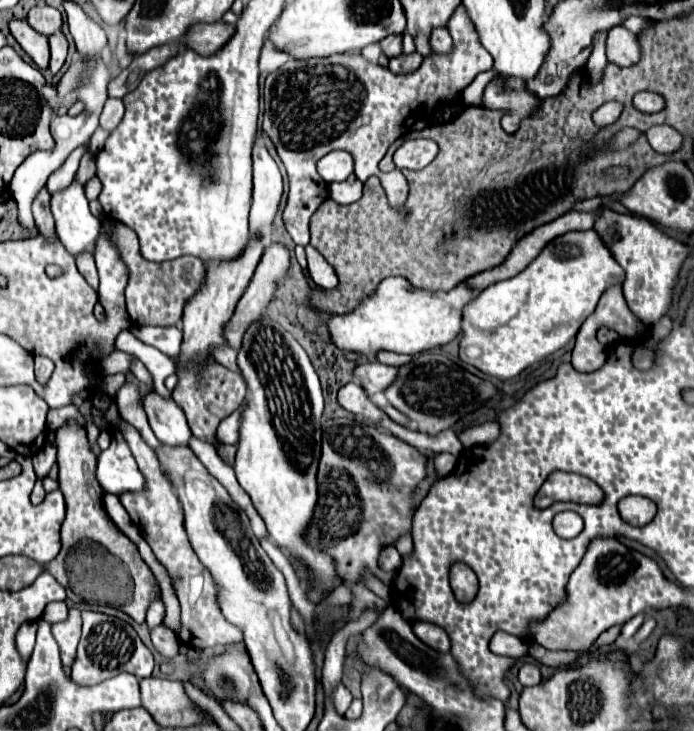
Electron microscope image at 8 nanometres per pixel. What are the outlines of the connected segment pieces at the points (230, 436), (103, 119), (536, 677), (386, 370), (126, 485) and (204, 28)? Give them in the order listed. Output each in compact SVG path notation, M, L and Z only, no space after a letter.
M238 408L236 412L232 412L232 414L228 416L228 418L224 418L224 420L220 422L220 426L218 426L218 432L216 432L216 436L218 436L218 440L220 440L222 444L238 444L240 410L242 410L242 408Z
M108 98L108 102L104 104L104 110L100 114L100 126L106 128L108 132L112 132L120 120L124 116L124 104L120 98Z
M524 662L524 664L520 666L518 680L520 680L522 686L534 686L534 684L540 684L540 672L538 672L538 666L532 664L532 662Z
M380 362L358 364L354 370L354 380L364 388L368 396L376 392L384 392L394 378L396 378L396 368L380 364Z
M114 432L110 448L100 452L96 464L96 480L100 482L100 488L110 494L144 488L144 476L140 474L136 460L120 432Z
M224 20L212 24L200 22L200 26L192 26L192 30L184 34L184 42L188 42L188 48L198 52L200 56L210 56L220 50L232 38L232 34L234 26L226 24Z

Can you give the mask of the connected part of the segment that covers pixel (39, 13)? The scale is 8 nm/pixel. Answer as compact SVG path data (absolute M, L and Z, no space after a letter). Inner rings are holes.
M34 6L30 12L28 12L28 24L36 30L36 32L40 32L40 34L44 34L44 36L50 36L50 34L54 34L56 30L60 30L60 26L62 26L62 16L60 16L60 12L56 10L56 8L52 8L52 6Z

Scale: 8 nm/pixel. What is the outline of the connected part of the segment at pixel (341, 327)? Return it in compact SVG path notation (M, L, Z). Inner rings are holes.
M384 278L372 296L362 298L348 314L332 314L328 318L328 332L332 332L334 346L344 352L356 352L374 360L380 350L396 354L416 354L442 344L448 344L460 334L462 308L478 292L460 284L448 292L428 292L410 286L404 278Z

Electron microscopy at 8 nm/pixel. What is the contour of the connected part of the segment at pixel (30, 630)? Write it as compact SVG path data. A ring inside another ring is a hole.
M26 622L24 626L20 626L18 634L16 634L16 650L22 654L24 662L28 662L32 648L34 648L34 638L36 638L36 630L38 630L38 622Z

